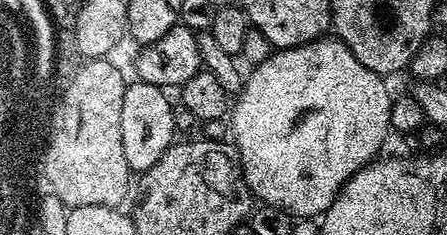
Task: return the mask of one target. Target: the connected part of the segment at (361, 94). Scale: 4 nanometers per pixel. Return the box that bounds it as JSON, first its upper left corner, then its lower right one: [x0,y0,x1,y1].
[229,35,392,219]

